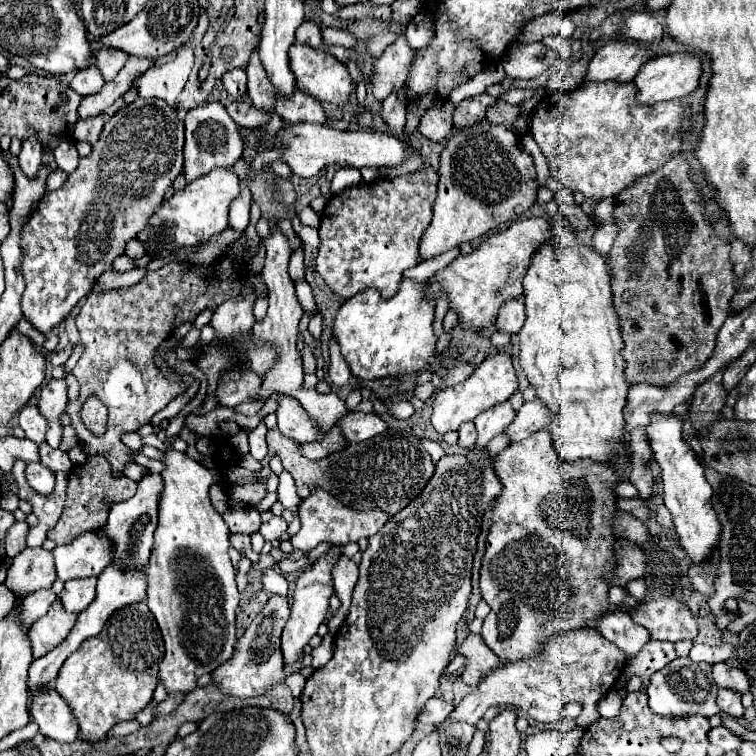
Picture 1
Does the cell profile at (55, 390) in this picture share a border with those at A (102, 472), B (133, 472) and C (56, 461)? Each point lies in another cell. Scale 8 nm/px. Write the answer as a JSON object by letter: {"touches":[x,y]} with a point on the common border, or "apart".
{"A":"apart","B":"apart","C":{"touches":[50,445]}}

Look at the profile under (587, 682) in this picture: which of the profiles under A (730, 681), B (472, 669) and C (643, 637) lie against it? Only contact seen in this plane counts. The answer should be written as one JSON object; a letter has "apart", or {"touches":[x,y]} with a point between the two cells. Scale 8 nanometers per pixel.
{"A":"apart","B":{"touches":[488,674]},"C":{"touches":[612,643]}}

